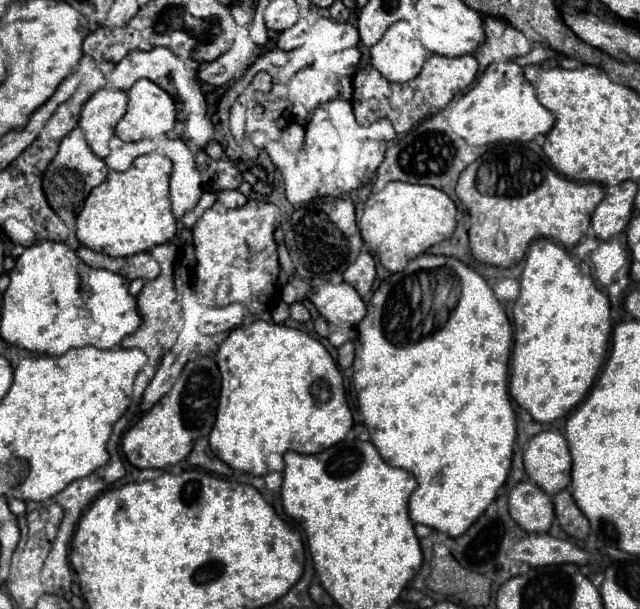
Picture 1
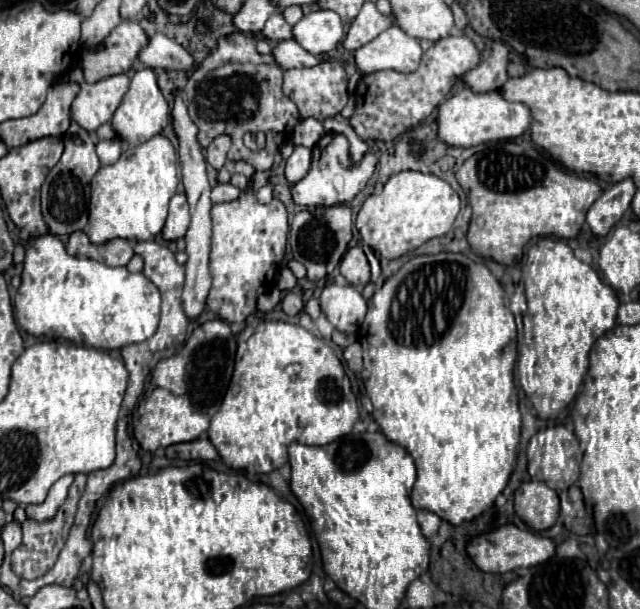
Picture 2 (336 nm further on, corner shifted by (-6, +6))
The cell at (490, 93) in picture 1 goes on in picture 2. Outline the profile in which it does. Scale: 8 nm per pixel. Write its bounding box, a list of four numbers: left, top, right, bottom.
[437,88,531,148]

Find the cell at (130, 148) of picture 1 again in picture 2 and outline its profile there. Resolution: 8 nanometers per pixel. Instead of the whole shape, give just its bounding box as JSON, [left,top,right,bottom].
[97,140,121,166]

